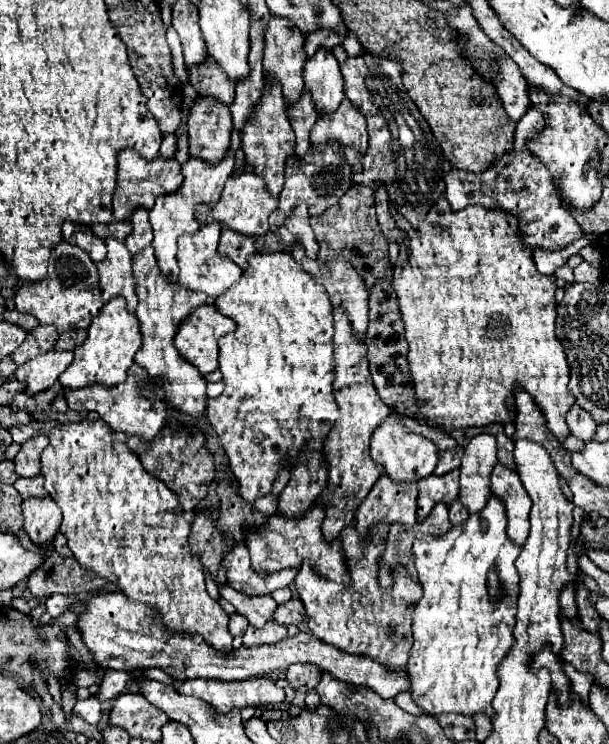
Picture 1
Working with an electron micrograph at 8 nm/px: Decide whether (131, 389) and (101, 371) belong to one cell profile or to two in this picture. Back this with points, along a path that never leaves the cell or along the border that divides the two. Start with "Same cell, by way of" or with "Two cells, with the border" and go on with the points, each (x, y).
Two cells, with the border (64, 390), (83, 389), (83, 387), (94, 384), (102, 385), (106, 388), (120, 385), (127, 380), (128, 370), (136, 362)

